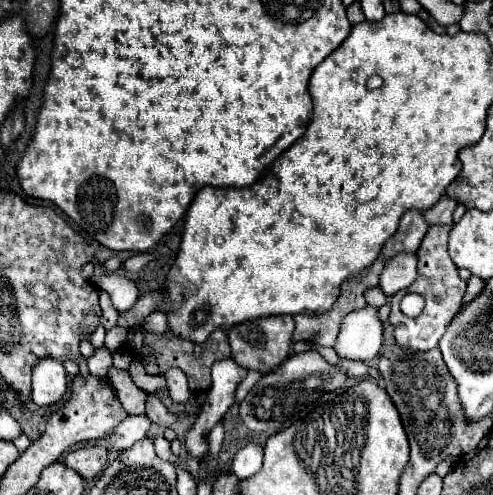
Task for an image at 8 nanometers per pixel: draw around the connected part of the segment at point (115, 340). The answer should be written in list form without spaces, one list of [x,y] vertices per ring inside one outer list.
[[[112,327],[110,331],[106,331],[106,347],[114,353],[124,345],[124,327]]]

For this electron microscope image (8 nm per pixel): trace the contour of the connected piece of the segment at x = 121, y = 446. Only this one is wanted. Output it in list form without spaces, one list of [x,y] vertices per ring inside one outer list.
[[[130,415],[114,429],[114,433],[110,435],[110,441],[112,441],[114,449],[126,451],[136,441],[148,437],[148,431],[152,429],[152,425],[154,425],[154,421],[148,415]]]

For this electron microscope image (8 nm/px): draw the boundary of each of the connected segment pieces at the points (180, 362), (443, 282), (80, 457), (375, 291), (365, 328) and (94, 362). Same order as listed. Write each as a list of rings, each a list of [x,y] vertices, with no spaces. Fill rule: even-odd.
[[[142,327],[142,337],[144,337],[144,343],[148,347],[152,347],[152,351],[154,351],[160,375],[166,373],[170,367],[180,367],[186,373],[186,377],[188,377],[188,387],[190,387],[192,393],[208,391],[210,389],[210,367],[212,367],[212,363],[218,361],[218,359],[230,357],[230,345],[228,345],[224,329],[220,329],[220,327],[200,345],[192,343],[190,339],[180,339],[180,337],[172,335],[170,331],[166,331],[166,333],[152,333],[146,327]]]
[[[434,225],[428,229],[428,233],[426,233],[426,237],[418,249],[418,279],[406,291],[398,291],[390,299],[390,303],[392,303],[390,323],[394,327],[394,337],[396,337],[398,347],[406,347],[412,351],[436,349],[438,341],[446,333],[448,323],[454,319],[454,315],[460,309],[460,301],[466,293],[466,281],[460,279],[458,267],[448,257],[448,247],[446,247],[448,245],[448,229],[450,229],[450,225]],[[406,293],[420,293],[426,299],[424,311],[414,319],[406,317],[398,307],[400,299]]]
[[[104,447],[76,449],[68,453],[64,459],[64,463],[74,471],[78,471],[80,475],[84,475],[84,479],[92,479],[98,473],[102,473],[102,469],[106,467],[106,461],[108,461],[108,449]]]
[[[380,287],[366,289],[366,291],[364,291],[364,297],[366,297],[366,303],[368,303],[368,305],[372,305],[372,307],[376,307],[376,309],[380,309],[382,305],[386,305],[386,303],[388,303],[388,297],[382,293],[382,289],[380,289]]]
[[[364,307],[352,311],[344,317],[338,339],[336,353],[340,359],[348,361],[370,361],[380,353],[382,347],[382,325],[378,321],[378,311]]]
[[[106,347],[96,349],[94,355],[88,357],[88,369],[90,369],[90,373],[96,375],[96,377],[100,377],[100,379],[106,379],[106,373],[110,369],[110,359],[112,359],[110,355],[112,353]]]

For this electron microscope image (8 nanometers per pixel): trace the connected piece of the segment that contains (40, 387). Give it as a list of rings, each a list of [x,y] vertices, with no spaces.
[[[52,357],[38,359],[32,367],[32,399],[40,407],[58,403],[66,393],[68,381],[60,361]]]

